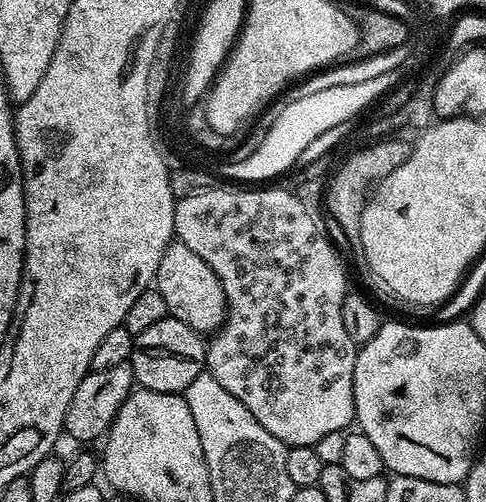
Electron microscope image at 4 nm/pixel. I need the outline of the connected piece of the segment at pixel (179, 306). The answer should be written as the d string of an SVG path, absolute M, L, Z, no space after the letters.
M173 241L166 253L162 253L154 289L162 293L169 316L182 321L182 325L190 325L190 329L195 331L215 333L220 330L228 315L222 281L218 281L214 269L210 269L210 265L206 265L206 261L202 261L202 257L194 253L194 249L186 249L186 245L179 241Z

